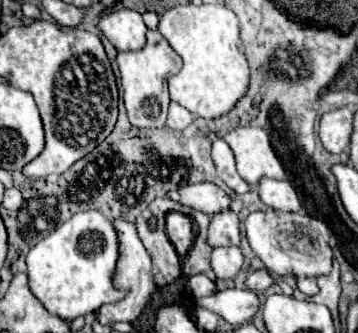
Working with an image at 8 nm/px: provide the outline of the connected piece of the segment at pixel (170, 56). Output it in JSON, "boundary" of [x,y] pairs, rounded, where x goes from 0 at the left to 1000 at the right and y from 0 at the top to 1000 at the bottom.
{"boundary":[[[411,93],[411,129],[388,153],[349,153],[327,159],[327,201],[338,219],[338,255],[344,255],[344,303],[355,321],[355,345],[366,375],[383,375],[388,387],[450,387],[466,363],[466,327],[472,327],[472,273],[466,273],[466,237],[506,207],[506,171],[478,147],[478,135],[450,111],[444,93]]]}

